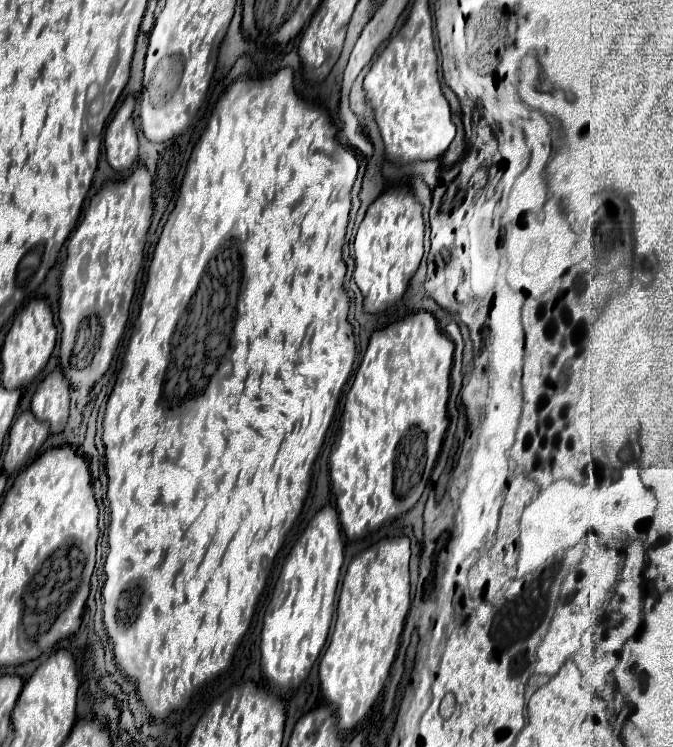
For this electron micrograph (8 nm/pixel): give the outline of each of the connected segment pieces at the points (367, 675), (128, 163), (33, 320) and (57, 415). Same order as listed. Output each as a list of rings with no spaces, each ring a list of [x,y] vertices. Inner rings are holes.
[[[407,537],[382,539],[355,556],[347,568],[335,631],[319,663],[321,693],[337,707],[341,729],[353,729],[367,715],[389,677],[411,603],[409,557]]]
[[[127,97],[105,129],[104,145],[107,149],[107,161],[115,171],[131,169],[133,163],[137,161],[139,141],[137,131],[133,127],[133,109],[135,99]]]
[[[33,299],[13,319],[13,325],[5,337],[1,349],[1,383],[7,389],[29,387],[33,379],[45,369],[57,341],[57,329],[53,325],[53,313],[45,299]]]
[[[59,369],[39,383],[31,401],[31,411],[39,421],[51,425],[51,433],[61,433],[65,429],[69,417],[69,381]]]

